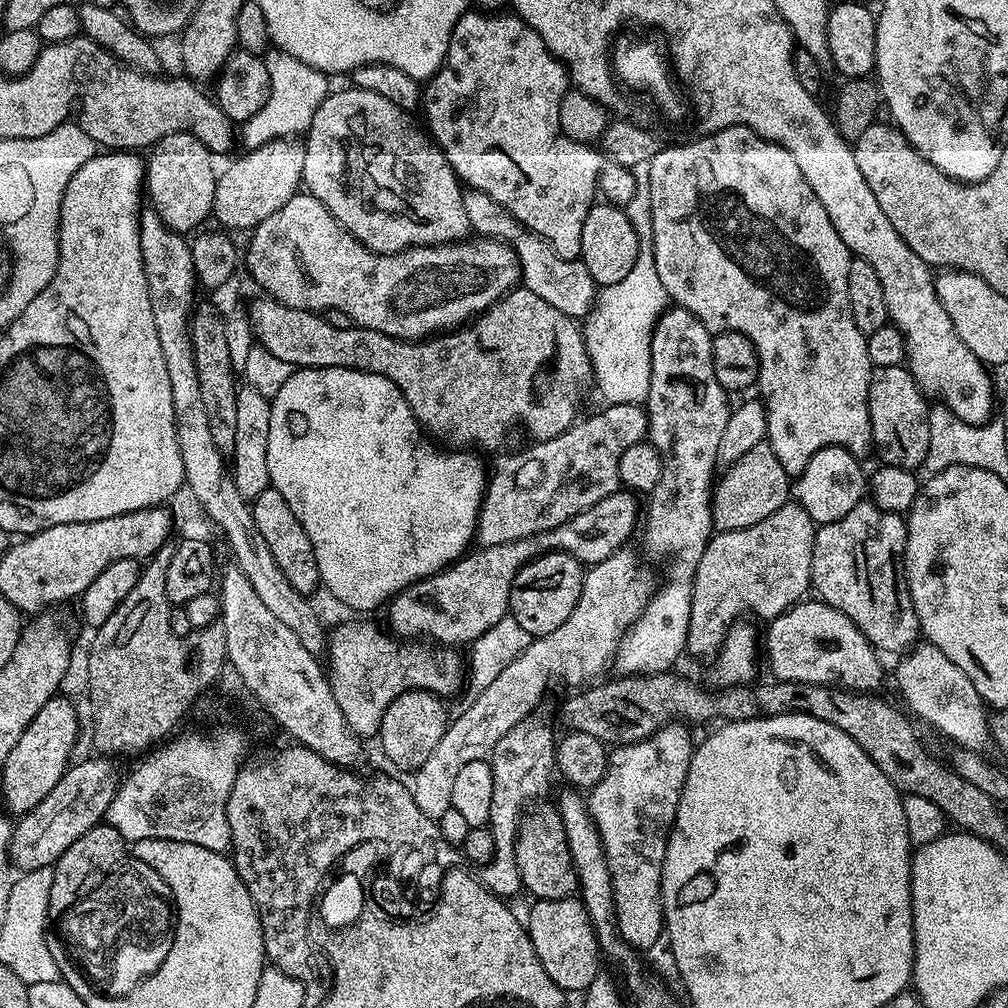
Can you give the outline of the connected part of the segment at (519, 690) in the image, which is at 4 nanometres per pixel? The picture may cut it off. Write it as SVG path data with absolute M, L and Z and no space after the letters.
M628 551L615 552L606 558L606 562L591 565L585 571L582 594L570 618L566 618L558 630L535 637L529 648L515 658L486 690L476 694L471 699L472 705L457 720L455 717L449 723L446 734L442 734L438 746L434 746L430 758L415 769L413 776L416 777L410 780L412 797L418 802L422 814L439 822L442 814L452 808L454 782L460 771L470 766L470 762L488 760L498 741L541 707L543 700L540 699L555 680L588 686L600 678L595 676L613 667L622 638L643 614L654 591L654 583L644 573L639 558Z

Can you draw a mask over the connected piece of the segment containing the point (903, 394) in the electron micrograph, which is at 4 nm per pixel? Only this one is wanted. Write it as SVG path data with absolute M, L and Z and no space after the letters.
M890 365L873 371L868 387L868 413L872 427L872 443L880 451L884 464L899 468L919 469L924 463L930 443L929 401L907 367Z

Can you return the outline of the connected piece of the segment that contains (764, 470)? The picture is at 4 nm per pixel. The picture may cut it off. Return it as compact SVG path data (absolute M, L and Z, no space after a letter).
M768 443L754 446L742 458L732 462L727 470L729 472L715 485L712 498L712 522L716 532L733 532L754 526L789 503L790 477Z

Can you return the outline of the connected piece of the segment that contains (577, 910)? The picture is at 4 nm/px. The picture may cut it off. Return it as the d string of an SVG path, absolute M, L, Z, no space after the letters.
M567 896L561 900L536 900L533 905L533 908L528 912L528 920L526 916L526 927L530 942L534 942L534 950L542 962L546 974L550 974L552 981L559 988L563 988L565 992L569 994L583 993L592 985L594 978L601 975L602 972L602 968L600 968L600 960L602 961L600 943L596 937L594 926L590 922L590 914L586 910L584 901Z

